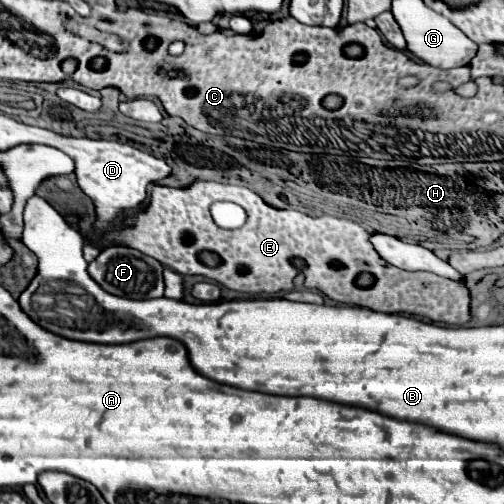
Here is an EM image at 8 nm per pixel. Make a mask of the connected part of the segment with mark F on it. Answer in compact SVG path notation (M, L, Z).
M111 245L93 263L89 263L87 271L107 293L129 297L129 299L163 297L163 265L155 261L153 257L139 253L137 249L123 247L123 245Z

